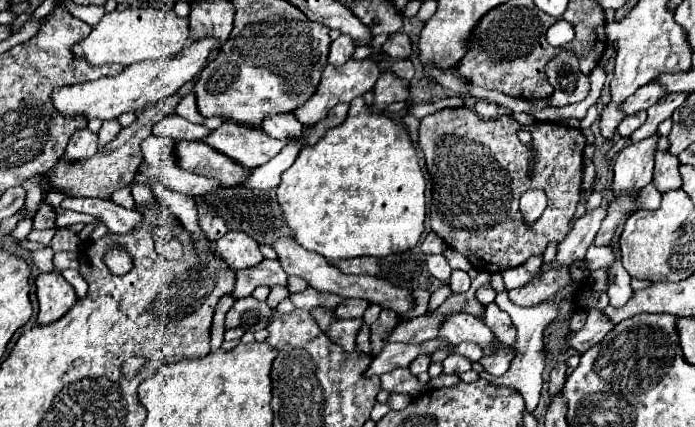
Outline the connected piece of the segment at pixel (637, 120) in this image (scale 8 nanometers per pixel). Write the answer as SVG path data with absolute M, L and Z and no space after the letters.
M639 111L637 115L633 117L625 117L621 123L619 123L619 133L621 137L629 137L637 127L641 127L641 123L645 123L645 111Z

